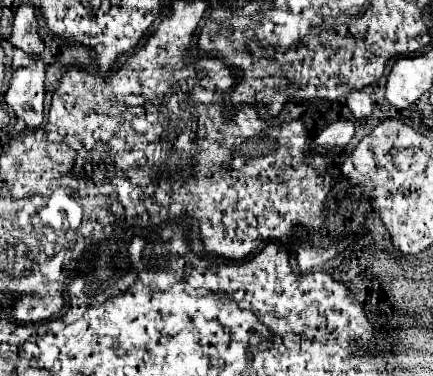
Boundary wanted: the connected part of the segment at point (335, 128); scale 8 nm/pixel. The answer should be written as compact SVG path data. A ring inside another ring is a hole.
M342 119L342 121L334 121L330 123L318 137L316 137L316 145L318 147L344 147L350 143L350 139L354 137L354 123Z

